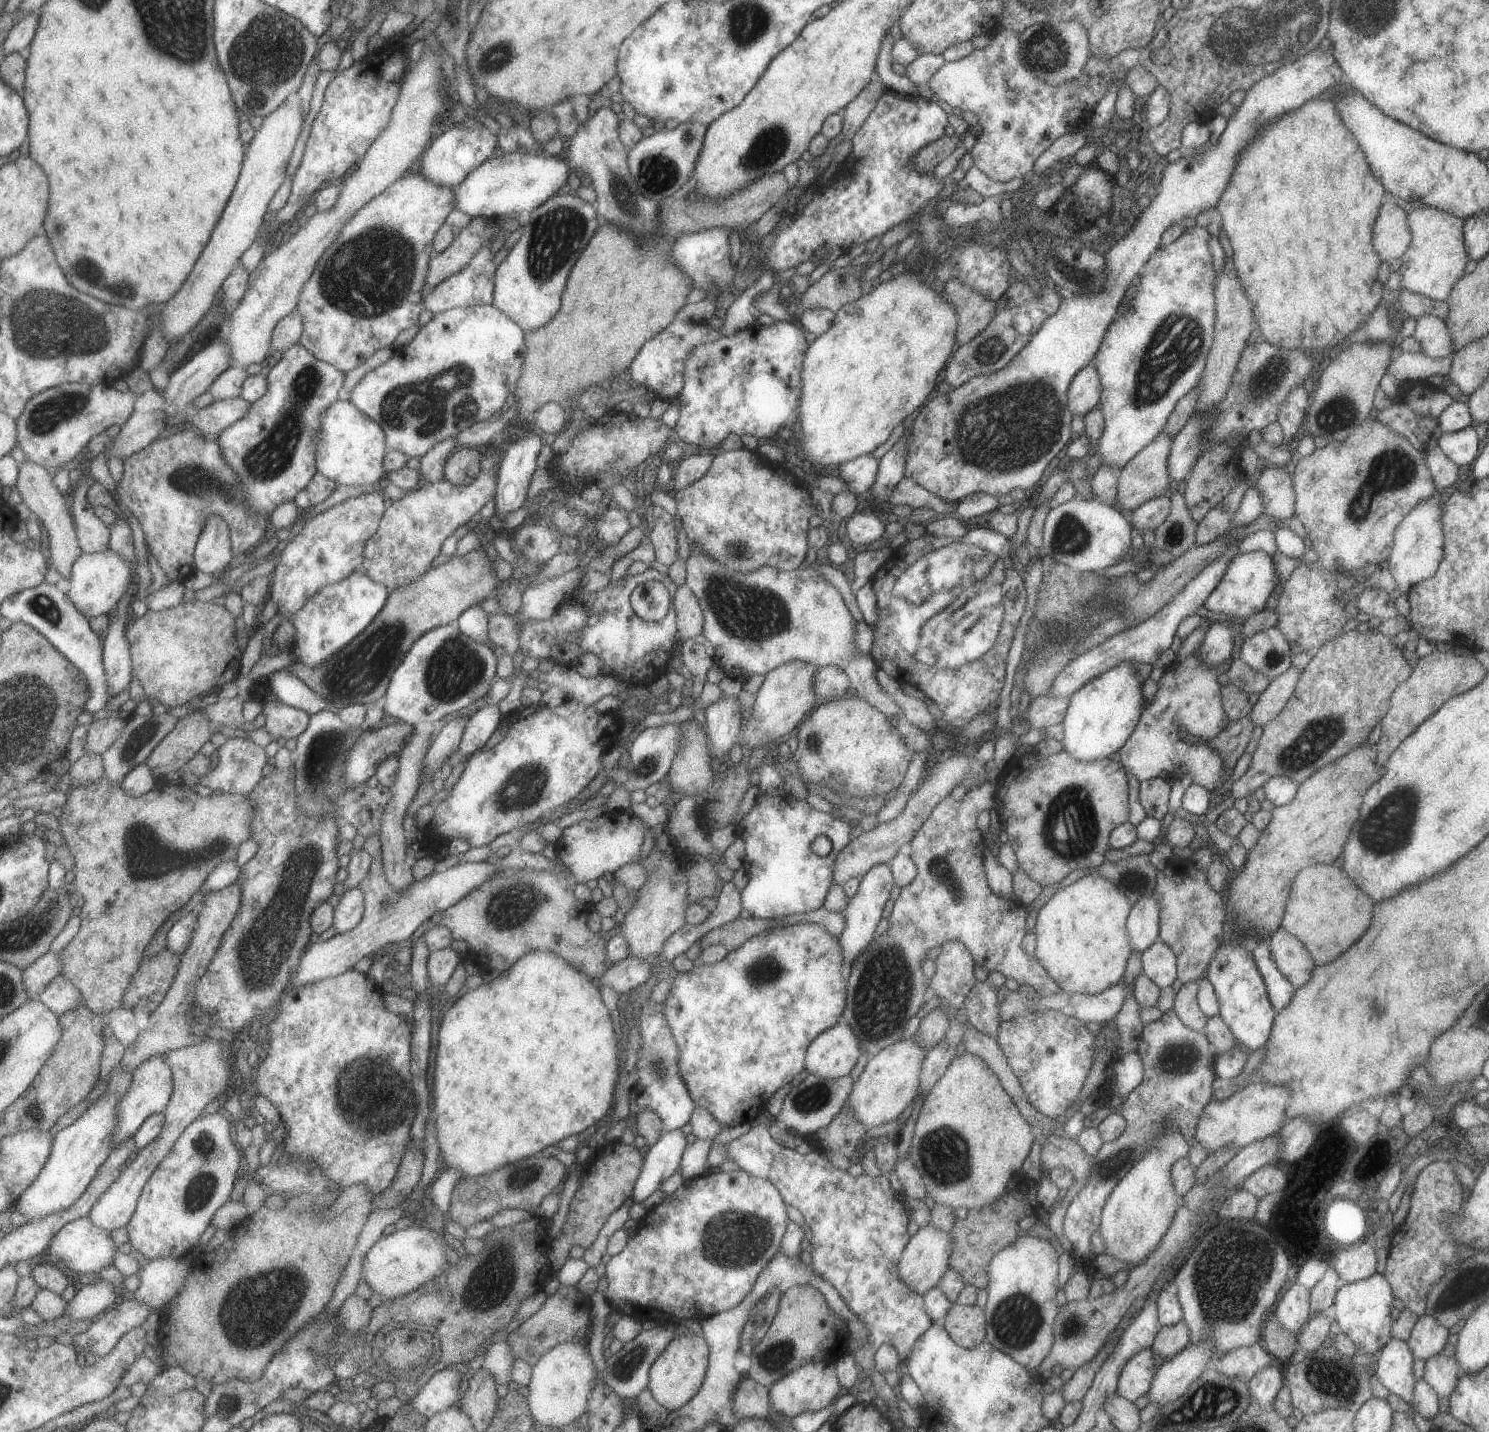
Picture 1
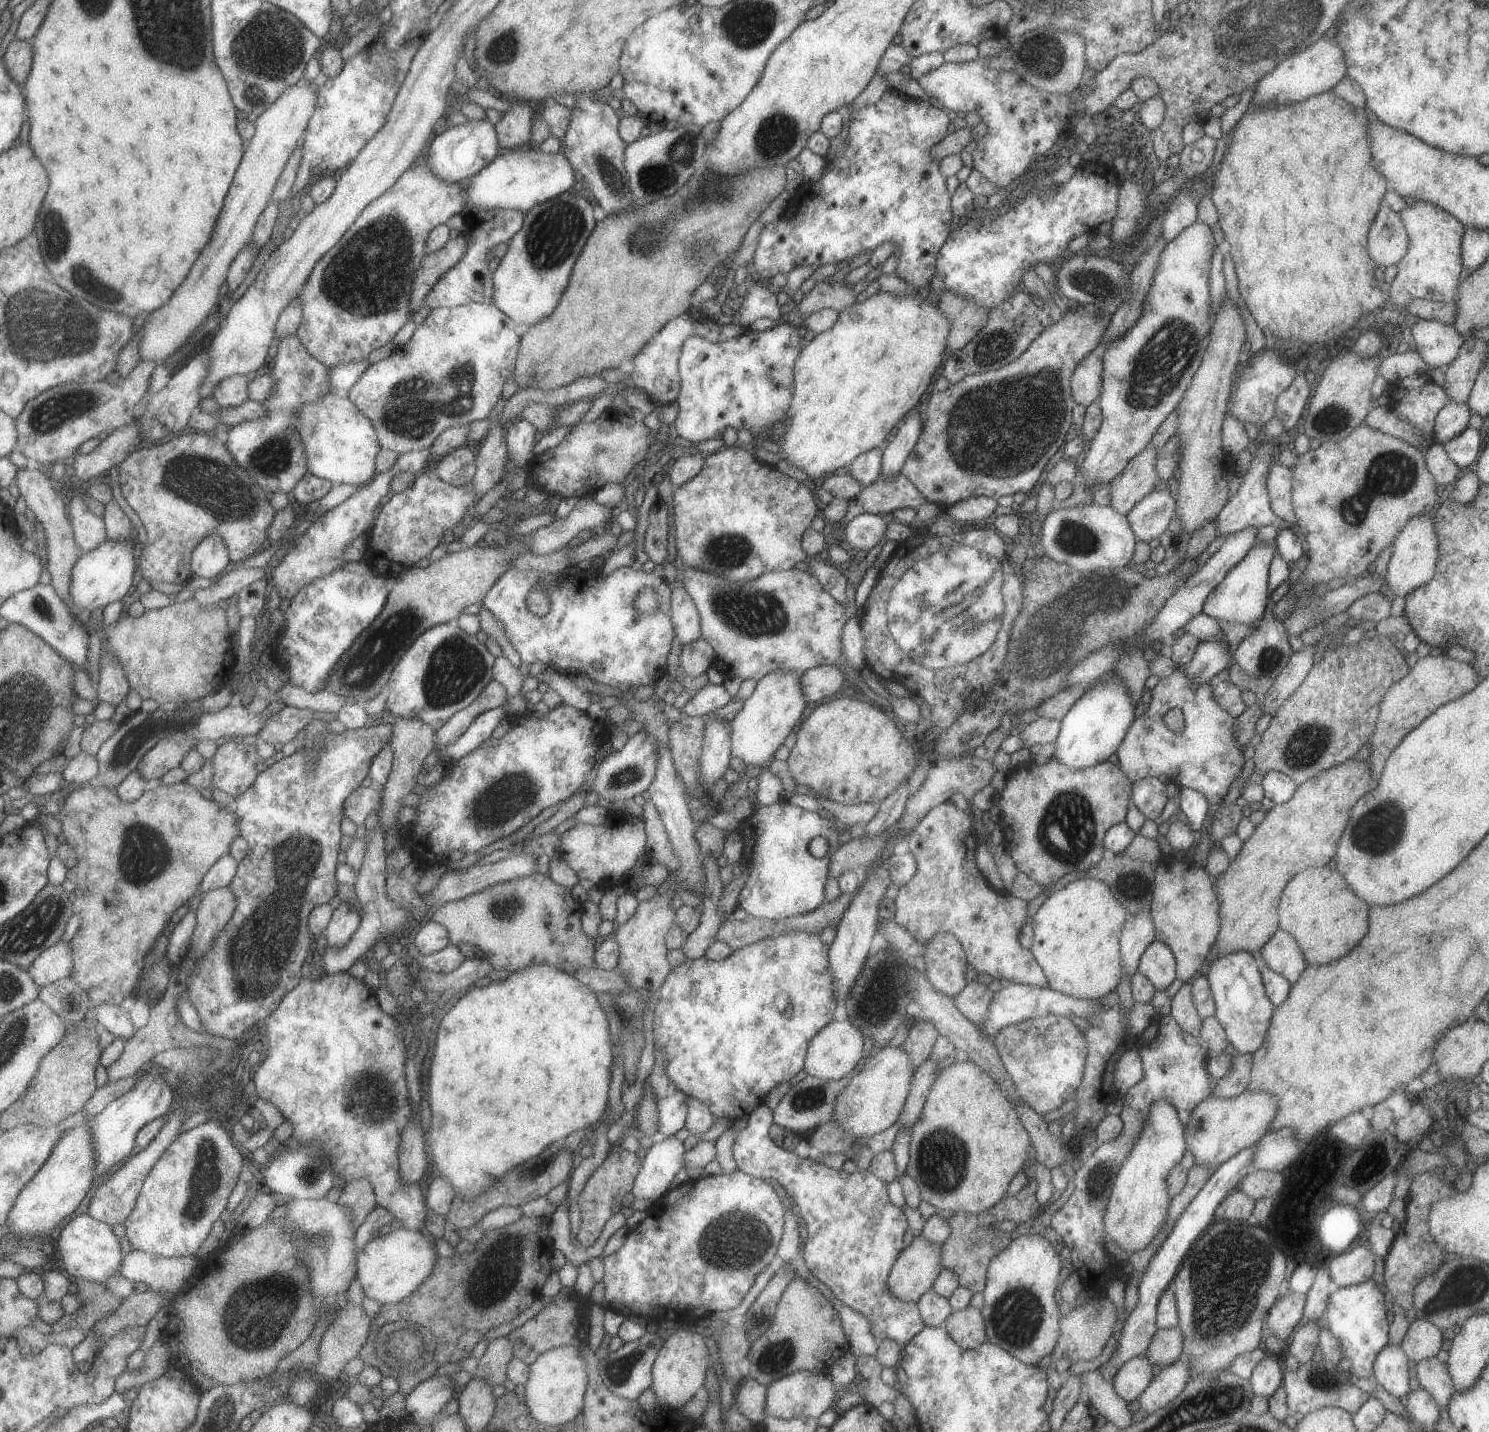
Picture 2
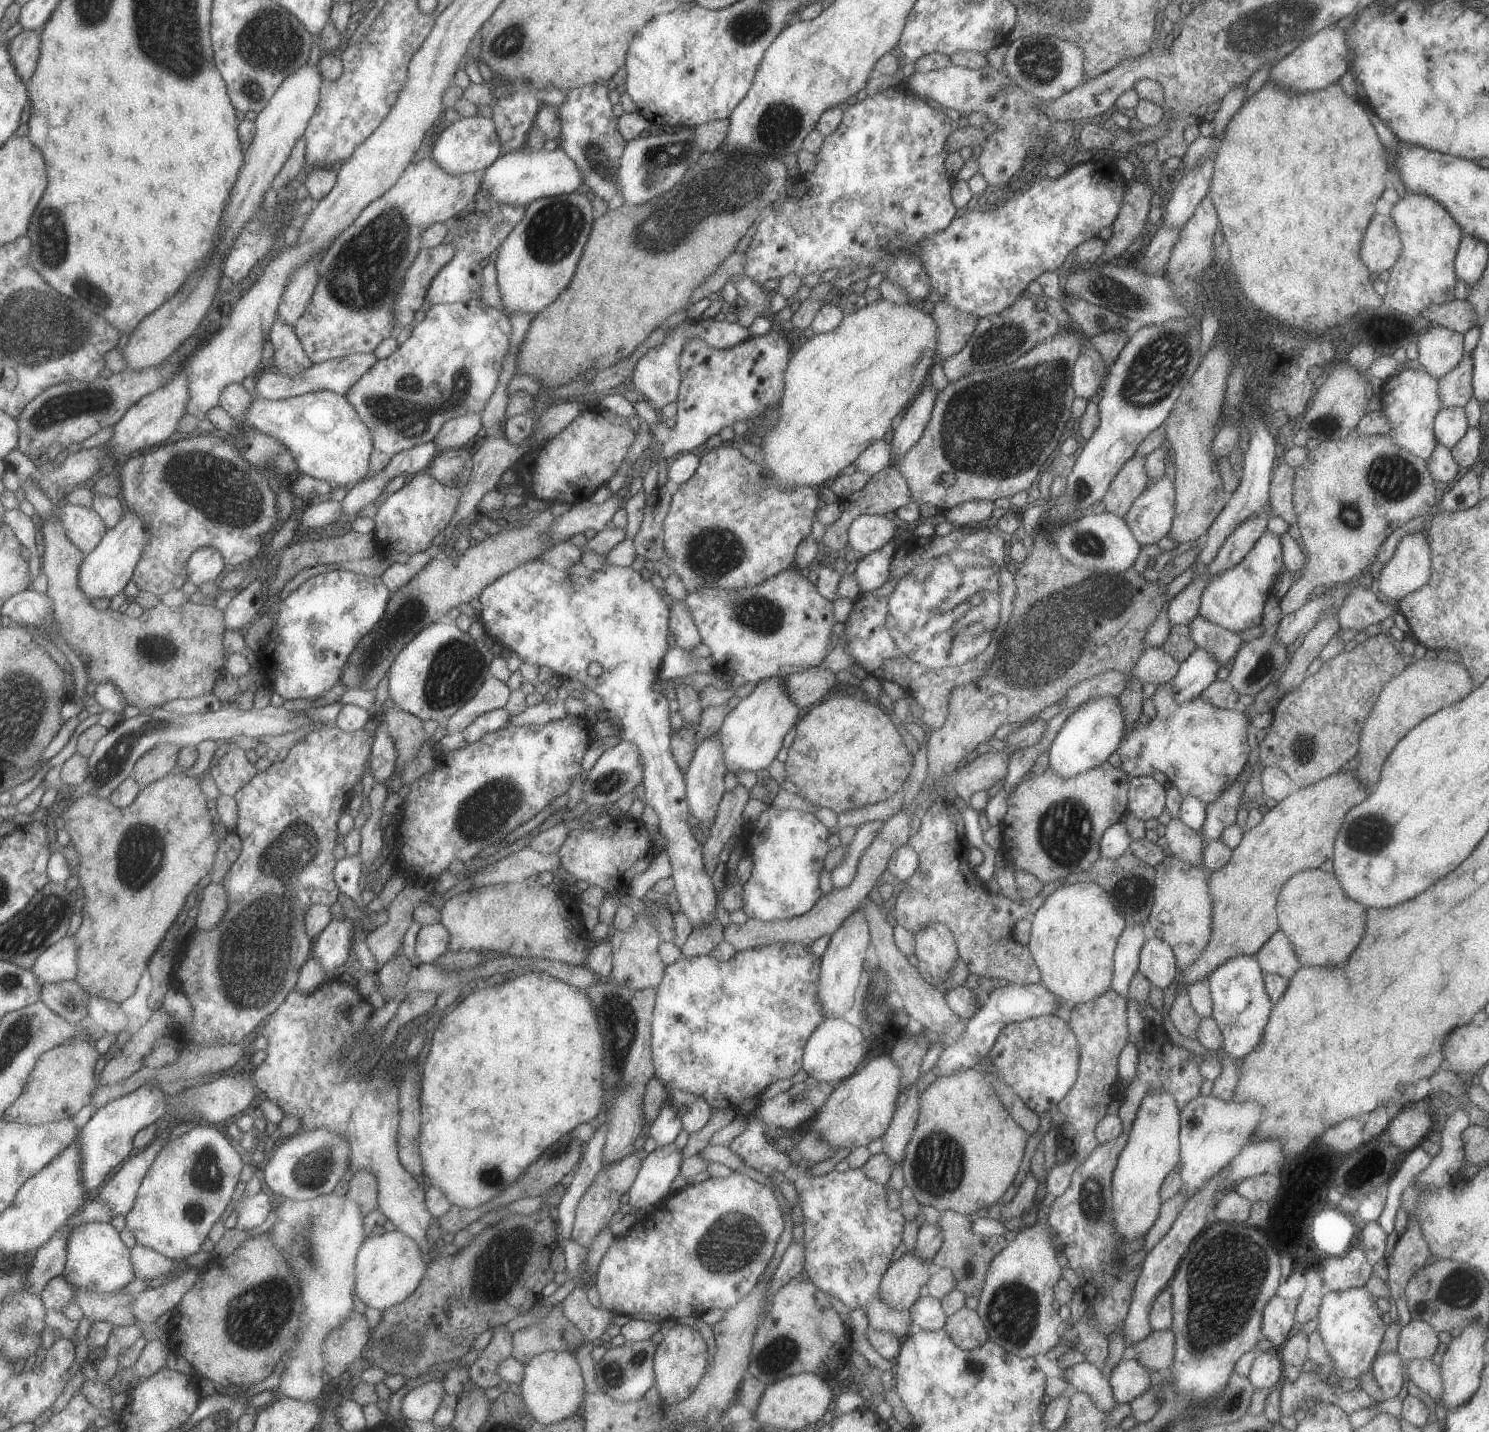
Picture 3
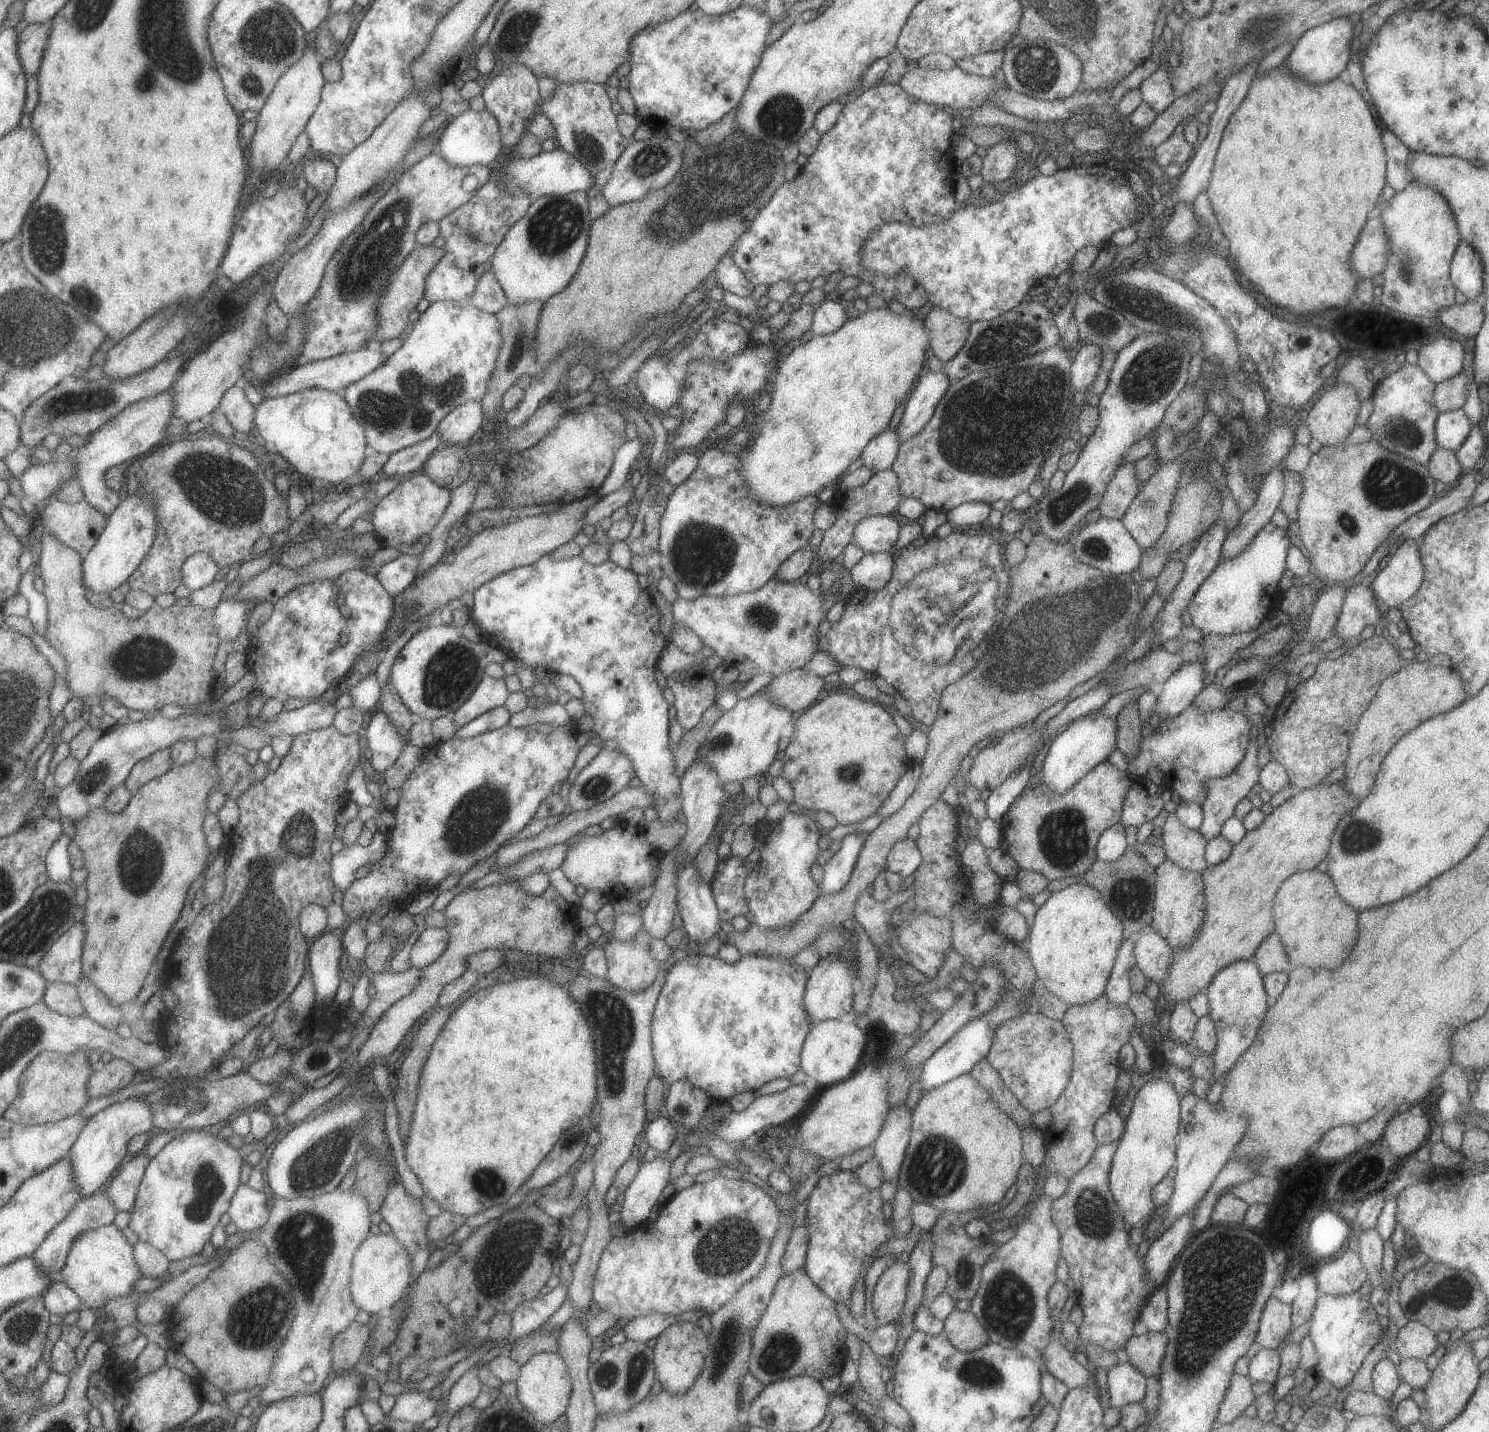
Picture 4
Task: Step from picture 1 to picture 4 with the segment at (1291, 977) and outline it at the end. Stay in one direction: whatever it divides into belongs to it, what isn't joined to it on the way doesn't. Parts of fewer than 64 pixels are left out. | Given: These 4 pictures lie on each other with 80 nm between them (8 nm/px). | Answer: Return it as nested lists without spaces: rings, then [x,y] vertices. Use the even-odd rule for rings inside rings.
[[[1270,934],[1256,950],[1252,959],[1263,975],[1274,972],[1288,972],[1290,960],[1278,934]]]

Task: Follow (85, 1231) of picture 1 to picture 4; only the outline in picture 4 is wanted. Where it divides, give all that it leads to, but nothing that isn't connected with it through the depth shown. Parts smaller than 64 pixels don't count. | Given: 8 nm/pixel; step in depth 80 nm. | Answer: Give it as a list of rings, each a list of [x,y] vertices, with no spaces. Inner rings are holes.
[[[114,1223],[82,1234],[73,1246],[66,1268],[62,1270],[61,1278],[80,1294],[85,1307],[94,1312],[101,1311],[106,1304],[118,1298],[132,1296],[136,1284],[146,1278],[136,1259],[135,1246],[130,1244],[122,1231]]]

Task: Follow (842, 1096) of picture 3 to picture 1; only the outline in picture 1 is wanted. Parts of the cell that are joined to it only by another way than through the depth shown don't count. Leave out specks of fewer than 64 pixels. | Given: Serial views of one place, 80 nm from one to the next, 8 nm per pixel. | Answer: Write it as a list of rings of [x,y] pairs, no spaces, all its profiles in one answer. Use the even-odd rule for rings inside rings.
[[[914,1036],[887,1046],[876,1056],[870,1057],[867,1067],[853,1083],[846,1104],[854,1109],[859,1123],[868,1130],[900,1117],[919,1092],[920,1071],[926,1057],[927,1050],[917,1043],[917,1038]]]

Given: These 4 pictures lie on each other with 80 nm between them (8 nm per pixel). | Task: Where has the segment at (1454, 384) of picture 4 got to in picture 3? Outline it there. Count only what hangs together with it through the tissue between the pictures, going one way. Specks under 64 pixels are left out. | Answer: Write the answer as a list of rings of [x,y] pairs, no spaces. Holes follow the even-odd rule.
[[[1465,352],[1449,373],[1439,378],[1439,393],[1444,407],[1465,407],[1473,397],[1473,352]]]

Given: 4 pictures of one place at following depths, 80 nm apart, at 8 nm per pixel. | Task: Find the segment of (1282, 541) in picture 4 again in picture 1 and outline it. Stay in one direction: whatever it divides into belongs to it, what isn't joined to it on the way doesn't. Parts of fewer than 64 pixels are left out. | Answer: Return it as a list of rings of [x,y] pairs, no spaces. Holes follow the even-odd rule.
[[[1266,551],[1240,553],[1227,564],[1222,580],[1208,595],[1204,606],[1242,622],[1249,616],[1264,611],[1266,600],[1274,591],[1279,590],[1280,582],[1271,554]]]

